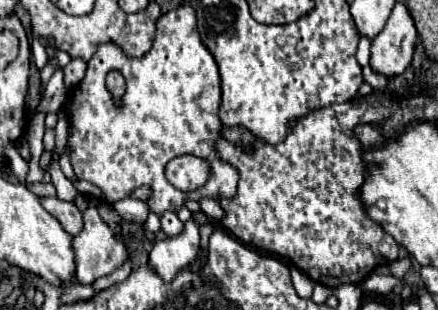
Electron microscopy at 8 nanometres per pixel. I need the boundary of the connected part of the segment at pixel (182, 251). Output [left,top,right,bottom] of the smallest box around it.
[149,219,199,283]

